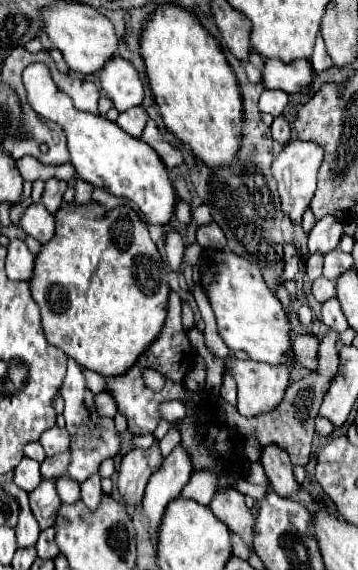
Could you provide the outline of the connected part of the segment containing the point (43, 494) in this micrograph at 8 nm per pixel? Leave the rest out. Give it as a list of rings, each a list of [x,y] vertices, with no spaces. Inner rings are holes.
[[[55,478],[41,480],[41,484],[33,492],[29,492],[29,504],[41,530],[53,526],[57,518],[57,510],[61,506],[61,498],[55,490]]]

